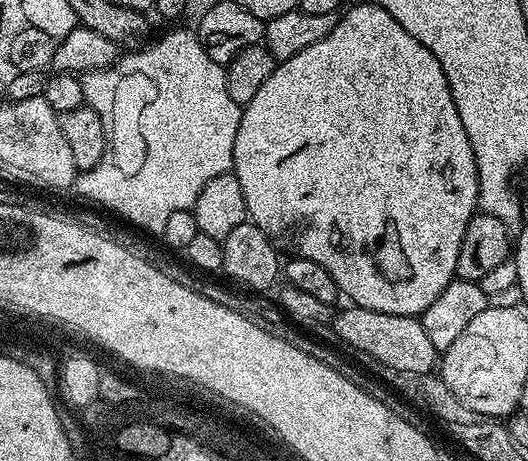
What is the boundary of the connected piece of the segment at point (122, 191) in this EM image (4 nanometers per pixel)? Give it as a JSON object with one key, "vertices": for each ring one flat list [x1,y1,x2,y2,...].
{"vertices":[[176,28,166,33,164,40,150,45,141,56,136,52,121,55,107,67,84,72,80,81,84,103,91,104,102,118,108,147,98,166,91,172,79,173,75,191,148,232,163,233,170,214,174,210,192,209,210,178,232,172,234,138,242,108,230,98,230,90,226,90,225,71,225,65,206,54,195,31]]}

